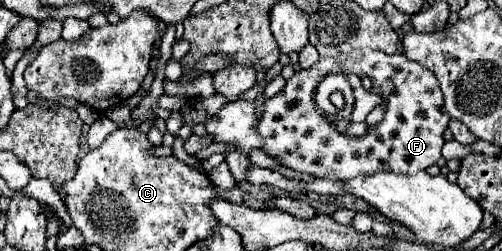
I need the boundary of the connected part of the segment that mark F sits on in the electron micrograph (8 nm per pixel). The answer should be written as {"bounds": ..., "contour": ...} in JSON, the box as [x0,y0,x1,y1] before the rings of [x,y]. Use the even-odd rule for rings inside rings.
{"bounds":[259,50,449,180],"contour":[[[355,50],[345,56],[345,74],[353,72],[371,78],[375,92],[379,92],[385,102],[383,120],[363,138],[337,132],[315,104],[315,88],[331,72],[343,72],[339,60],[321,58],[313,68],[295,72],[285,88],[265,102],[259,134],[265,138],[267,154],[295,172],[329,180],[349,180],[359,174],[375,174],[381,170],[417,174],[441,158],[441,146],[445,142],[443,132],[449,116],[443,106],[439,84],[427,68],[407,60],[405,54],[389,56],[377,50]]]}

